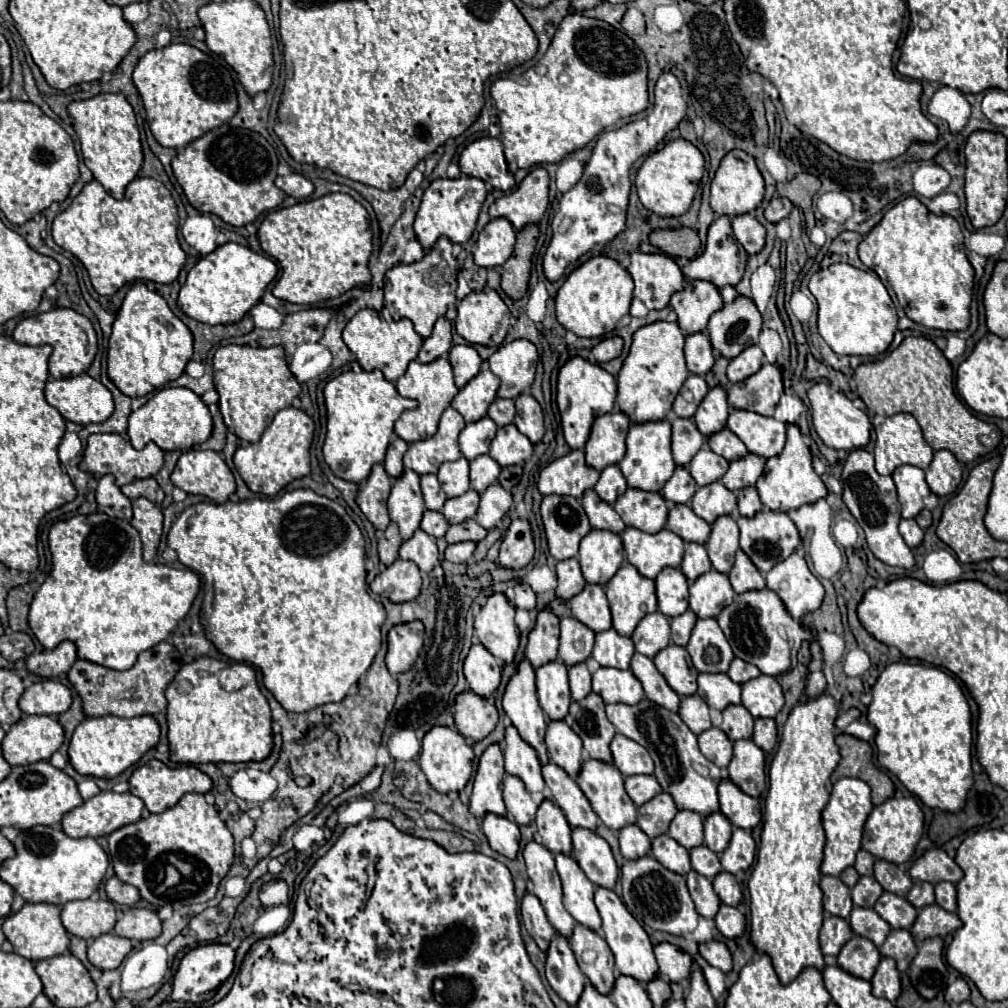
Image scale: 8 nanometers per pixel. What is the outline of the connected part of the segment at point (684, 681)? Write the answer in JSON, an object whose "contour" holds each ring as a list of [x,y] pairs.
{"contour":[[[671,643],[665,649],[661,649],[653,657],[653,661],[675,693],[685,697],[697,691],[697,669],[693,669],[693,663],[689,661],[689,653],[685,647]]]}

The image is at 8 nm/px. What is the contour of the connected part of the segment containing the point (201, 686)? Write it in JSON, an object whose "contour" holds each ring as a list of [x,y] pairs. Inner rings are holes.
{"contour":[[[199,657],[179,669],[165,695],[169,701],[167,739],[173,763],[245,763],[261,761],[271,753],[271,709],[251,665]],[[179,685],[183,687],[179,689]]]}

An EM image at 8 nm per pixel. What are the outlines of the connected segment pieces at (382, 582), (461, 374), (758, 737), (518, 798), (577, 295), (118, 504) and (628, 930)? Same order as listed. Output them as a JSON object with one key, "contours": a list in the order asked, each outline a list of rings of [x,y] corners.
{"contours":[[[[395,559],[393,565],[385,567],[371,581],[369,587],[373,593],[377,593],[381,597],[387,597],[395,603],[403,603],[403,601],[411,601],[419,595],[421,575],[413,561]]],[[[453,345],[449,351],[449,363],[455,373],[455,385],[461,389],[479,373],[481,357],[473,345]]],[[[759,717],[755,719],[755,731],[753,731],[753,741],[763,749],[771,751],[777,743],[777,725],[775,719],[769,717]]],[[[505,775],[505,785],[503,785],[503,801],[507,807],[507,815],[519,823],[519,825],[527,825],[529,821],[533,821],[535,811],[537,811],[537,803],[531,799],[531,793],[527,791],[525,783],[515,777],[515,775]]],[[[597,255],[587,259],[575,271],[571,271],[565,283],[561,285],[555,297],[557,321],[579,337],[605,337],[629,313],[631,299],[633,279],[629,271],[615,259],[607,255]]],[[[103,475],[99,479],[99,487],[97,487],[97,503],[99,503],[99,511],[107,513],[109,517],[117,517],[117,519],[125,519],[129,521],[133,511],[131,511],[131,501],[121,493],[121,489],[113,483],[113,477]]],[[[597,887],[595,889],[595,905],[597,905],[599,915],[603,919],[601,933],[603,933],[605,941],[609,943],[609,947],[615,955],[617,969],[623,975],[631,975],[641,983],[651,981],[659,969],[657,969],[657,961],[655,961],[655,955],[653,955],[653,945],[651,945],[645,929],[641,927],[641,923],[627,911],[627,907],[623,905],[623,901],[617,897],[617,893],[613,889]]]]}

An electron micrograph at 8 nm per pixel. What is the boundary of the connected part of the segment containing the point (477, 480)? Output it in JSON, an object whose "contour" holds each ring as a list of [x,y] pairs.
{"contour":[[[479,455],[475,459],[469,461],[469,479],[471,479],[471,487],[481,493],[485,491],[491,483],[497,481],[501,465],[497,465],[497,461],[493,461],[489,455]]]}

